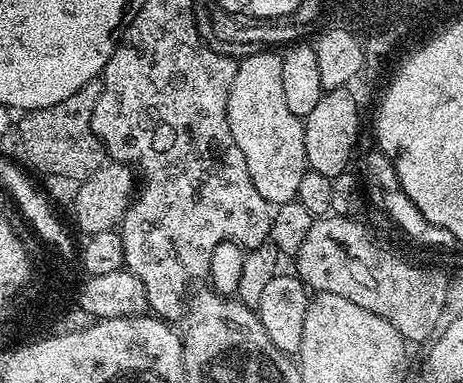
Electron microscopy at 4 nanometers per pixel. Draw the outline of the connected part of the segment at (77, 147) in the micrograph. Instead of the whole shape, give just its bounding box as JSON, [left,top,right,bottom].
[17,81,107,181]

